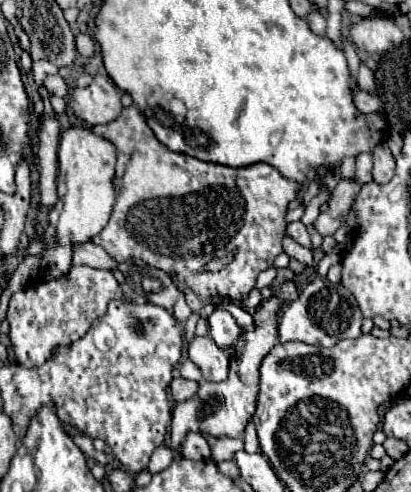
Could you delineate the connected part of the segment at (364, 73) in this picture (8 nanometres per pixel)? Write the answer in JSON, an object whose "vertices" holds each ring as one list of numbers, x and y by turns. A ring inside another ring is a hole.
{"vertices":[[361,62,361,66,359,66,359,74,357,74,357,84,359,84,359,88,361,90,371,90,373,88,373,72]]}

